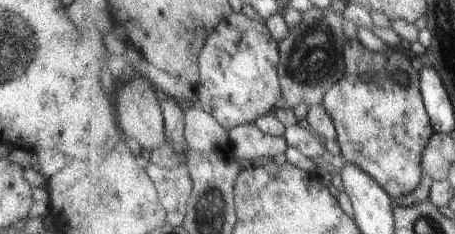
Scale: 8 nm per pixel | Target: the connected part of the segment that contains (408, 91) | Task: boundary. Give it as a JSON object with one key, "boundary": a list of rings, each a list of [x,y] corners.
{"boundary":[[[347,39],[343,55],[347,71],[325,94],[324,101],[337,130],[341,154],[348,163],[358,165],[366,174],[373,176],[394,200],[408,196],[422,182],[425,175],[421,165],[422,155],[435,133],[425,100],[420,94],[420,73],[400,51],[391,47],[384,52],[374,52],[366,48],[359,39]]]}

